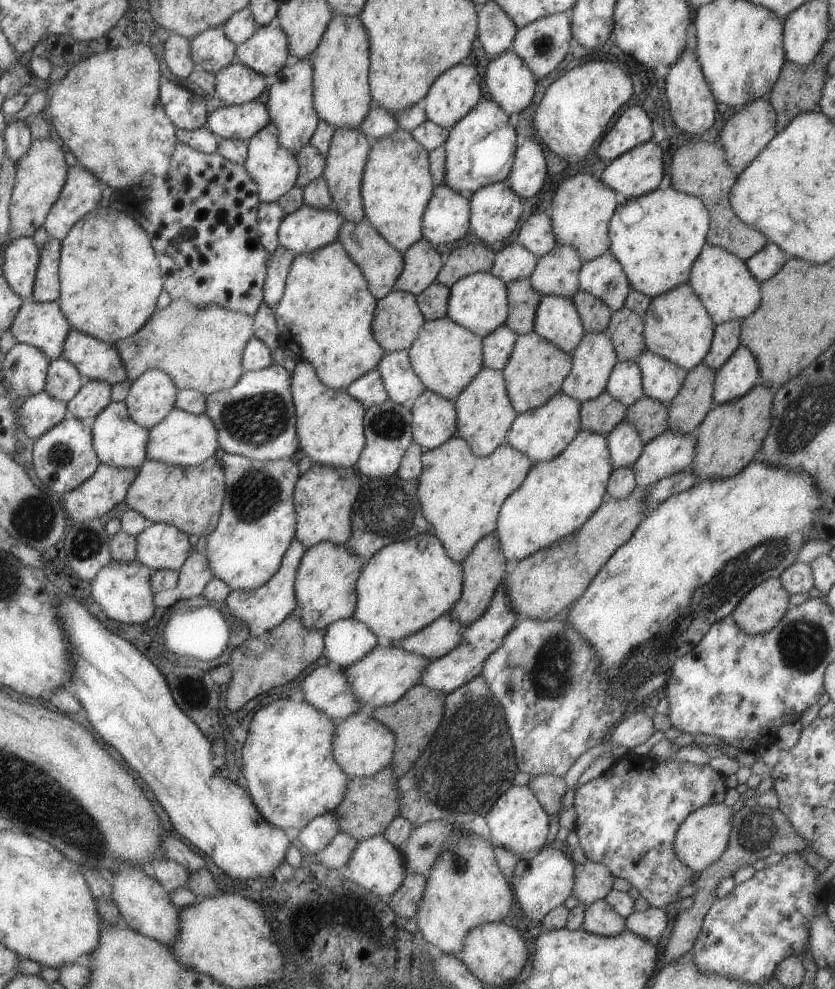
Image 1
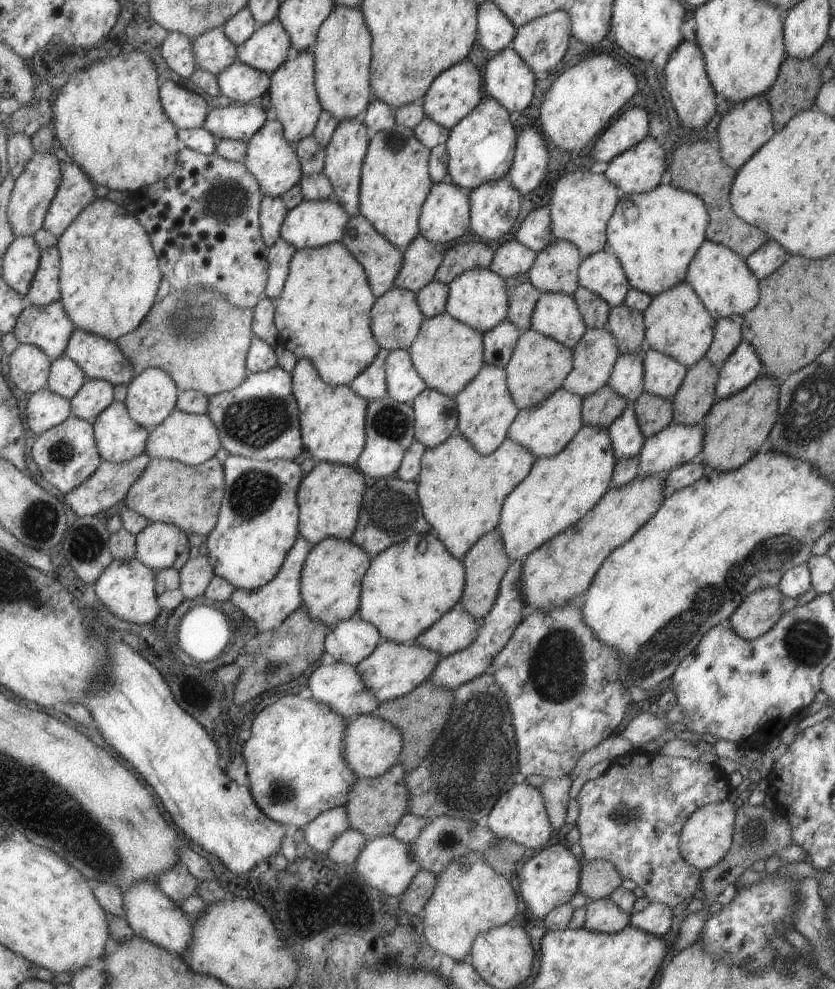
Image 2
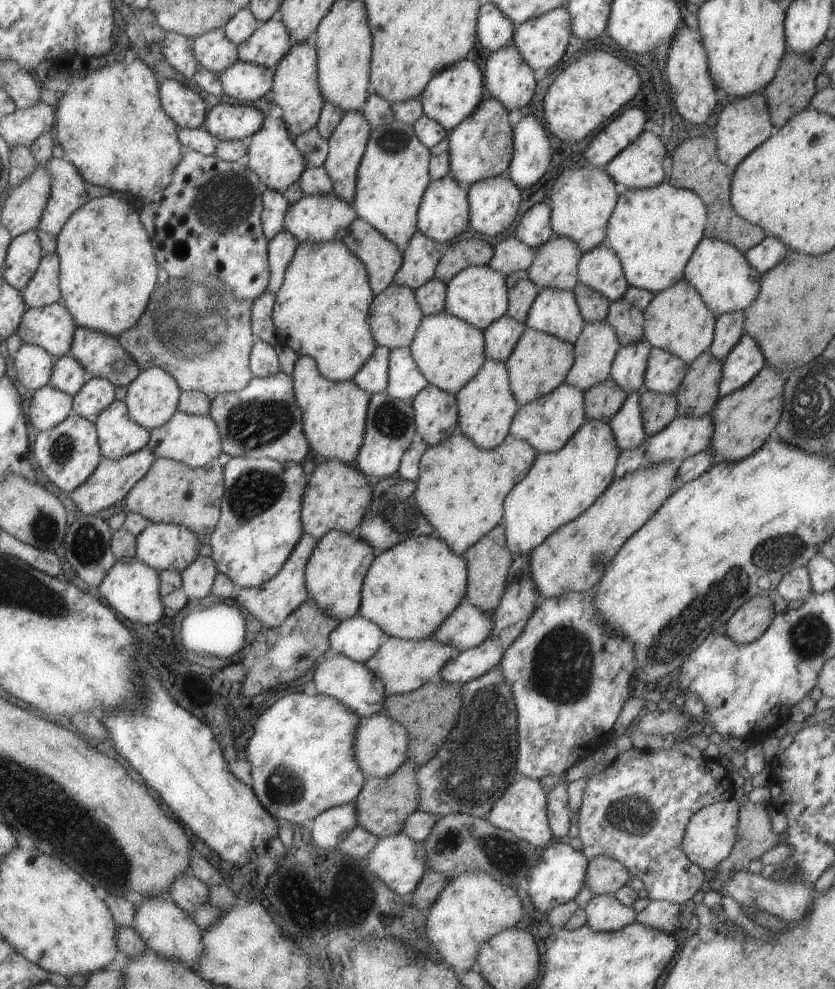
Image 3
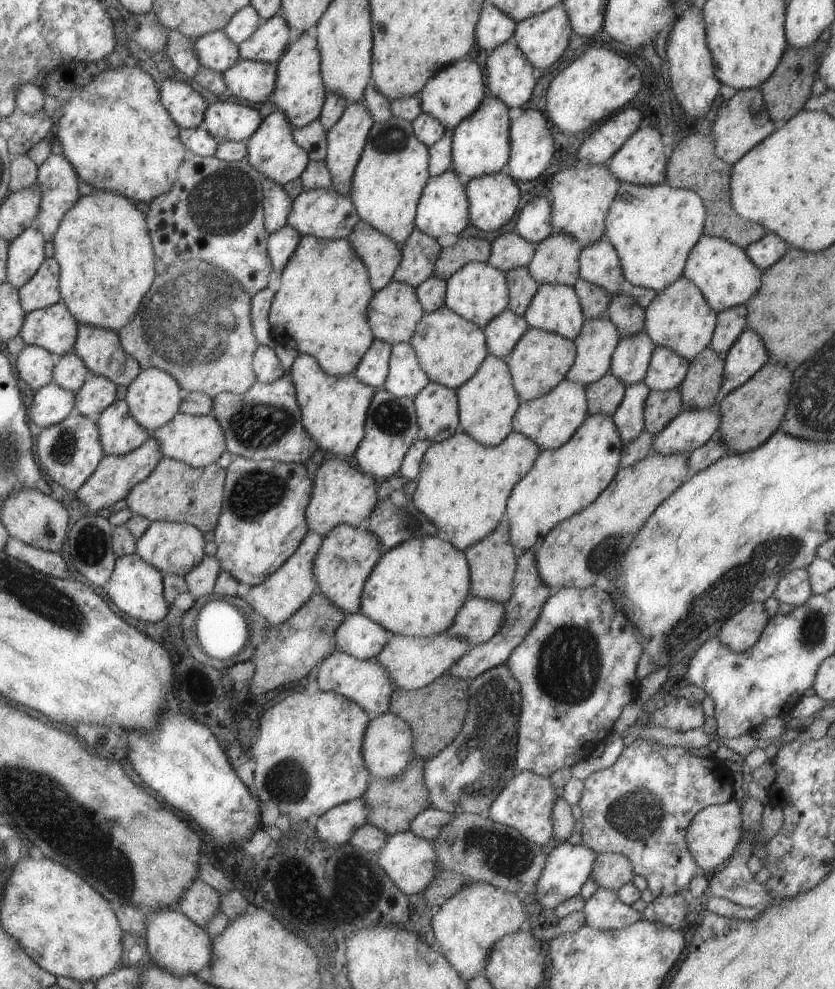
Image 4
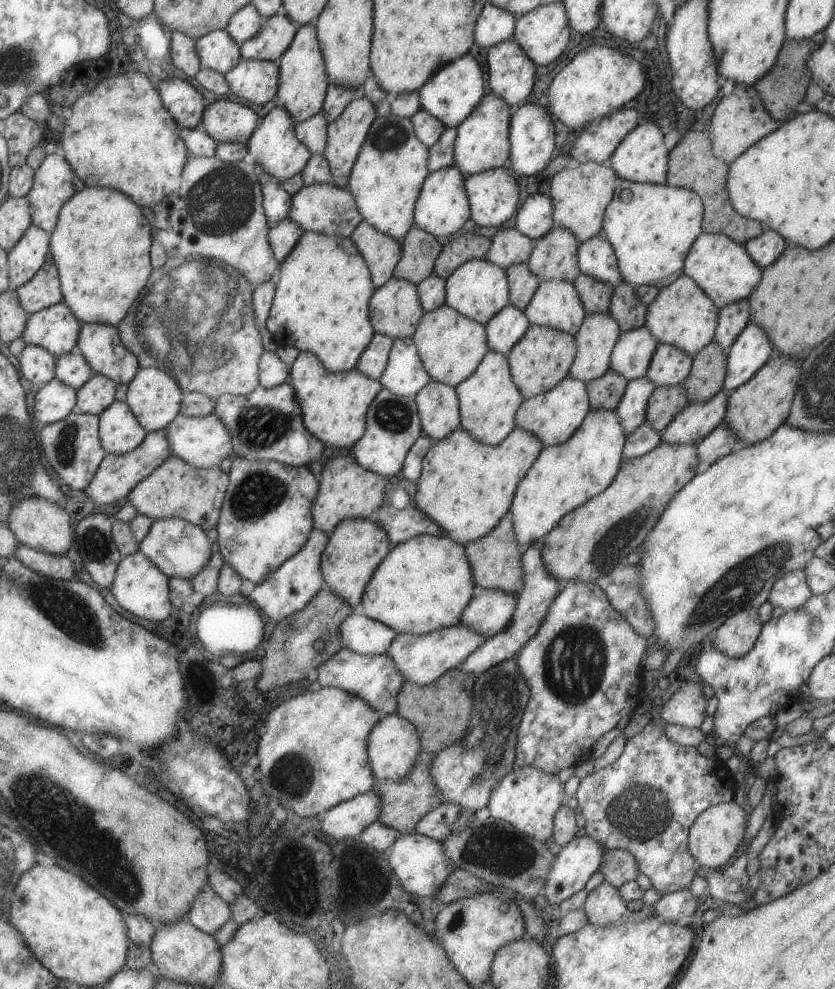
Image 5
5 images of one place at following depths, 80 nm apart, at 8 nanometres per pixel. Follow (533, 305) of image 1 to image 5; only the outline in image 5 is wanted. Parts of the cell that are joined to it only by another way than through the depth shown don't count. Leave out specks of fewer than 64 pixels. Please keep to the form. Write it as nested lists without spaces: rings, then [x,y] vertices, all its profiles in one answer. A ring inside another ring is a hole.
[[[526,263],[508,266],[504,271],[508,282],[509,303],[523,311],[535,294],[540,280],[530,271]]]

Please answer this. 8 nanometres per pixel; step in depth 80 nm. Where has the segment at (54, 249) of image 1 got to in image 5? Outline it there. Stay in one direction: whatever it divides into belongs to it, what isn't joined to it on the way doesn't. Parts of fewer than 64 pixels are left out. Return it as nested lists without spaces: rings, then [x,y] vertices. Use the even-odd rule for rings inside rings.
[[[43,263],[26,283],[14,288],[14,291],[21,308],[27,314],[62,301],[58,272],[54,264]]]

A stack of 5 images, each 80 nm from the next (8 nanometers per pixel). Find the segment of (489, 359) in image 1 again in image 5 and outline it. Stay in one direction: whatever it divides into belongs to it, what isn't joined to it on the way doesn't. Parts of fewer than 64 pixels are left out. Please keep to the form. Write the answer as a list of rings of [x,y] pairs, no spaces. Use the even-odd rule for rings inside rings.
[[[507,303],[484,324],[488,348],[507,354],[529,326],[524,311]]]

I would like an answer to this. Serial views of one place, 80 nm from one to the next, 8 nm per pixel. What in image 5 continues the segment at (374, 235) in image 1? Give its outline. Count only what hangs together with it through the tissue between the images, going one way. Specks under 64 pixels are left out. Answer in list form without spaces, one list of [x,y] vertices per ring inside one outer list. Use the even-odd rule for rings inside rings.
[[[363,220],[349,237],[366,262],[374,288],[380,287],[393,274],[401,256],[401,242],[375,230]]]

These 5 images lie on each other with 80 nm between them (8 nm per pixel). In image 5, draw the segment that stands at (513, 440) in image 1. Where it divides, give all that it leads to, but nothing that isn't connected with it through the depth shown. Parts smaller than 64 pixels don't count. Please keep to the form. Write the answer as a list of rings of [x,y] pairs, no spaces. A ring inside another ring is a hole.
[[[573,377],[562,378],[551,390],[523,399],[514,416],[517,427],[535,435],[543,444],[558,445],[565,442],[579,428],[583,417],[590,409],[586,383]]]

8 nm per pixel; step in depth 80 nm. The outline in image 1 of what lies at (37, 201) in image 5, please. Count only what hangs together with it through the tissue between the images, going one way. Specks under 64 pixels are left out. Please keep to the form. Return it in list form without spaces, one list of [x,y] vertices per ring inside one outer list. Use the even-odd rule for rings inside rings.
[[[78,164],[69,166],[65,184],[42,224],[47,235],[55,240],[63,240],[79,218],[87,216],[87,212],[97,208],[101,200],[102,186],[85,168]]]

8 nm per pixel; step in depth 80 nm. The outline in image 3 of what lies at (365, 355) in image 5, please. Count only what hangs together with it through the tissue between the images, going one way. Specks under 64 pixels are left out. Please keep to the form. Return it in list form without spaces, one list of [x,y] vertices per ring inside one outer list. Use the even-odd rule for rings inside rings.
[[[376,345],[374,351],[351,378],[353,383],[370,396],[373,393],[386,392],[389,351],[387,347]]]

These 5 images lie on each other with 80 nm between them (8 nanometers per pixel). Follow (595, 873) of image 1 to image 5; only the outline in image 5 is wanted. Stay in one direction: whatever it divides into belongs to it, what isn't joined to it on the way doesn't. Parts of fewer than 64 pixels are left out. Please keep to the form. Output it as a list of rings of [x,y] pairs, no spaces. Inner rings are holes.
[[[623,849],[605,850],[599,871],[605,882],[617,888],[626,882],[634,881],[640,873],[636,858]]]

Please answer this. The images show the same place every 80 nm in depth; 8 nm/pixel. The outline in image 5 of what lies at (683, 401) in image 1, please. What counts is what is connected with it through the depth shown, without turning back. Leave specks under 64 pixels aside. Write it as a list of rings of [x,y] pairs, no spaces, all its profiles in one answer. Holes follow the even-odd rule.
[[[711,341],[692,356],[687,378],[681,382],[689,403],[702,403],[722,389],[726,373],[726,355]]]

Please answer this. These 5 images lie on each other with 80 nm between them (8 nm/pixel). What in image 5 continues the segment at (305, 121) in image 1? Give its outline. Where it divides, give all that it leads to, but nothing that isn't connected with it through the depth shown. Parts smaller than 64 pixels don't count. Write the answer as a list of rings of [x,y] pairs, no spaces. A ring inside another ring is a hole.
[[[313,23],[300,25],[287,50],[277,59],[276,63],[279,86],[275,101],[291,115],[293,122],[306,121],[321,111],[329,82]]]

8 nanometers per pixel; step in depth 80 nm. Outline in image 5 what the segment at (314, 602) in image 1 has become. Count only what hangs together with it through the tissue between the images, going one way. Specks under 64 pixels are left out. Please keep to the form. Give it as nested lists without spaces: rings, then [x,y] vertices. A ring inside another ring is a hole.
[[[344,518],[329,534],[327,544],[321,553],[320,571],[326,588],[352,608],[359,610],[363,591],[377,565],[384,559],[384,556],[387,556],[390,548],[387,533],[374,519]]]

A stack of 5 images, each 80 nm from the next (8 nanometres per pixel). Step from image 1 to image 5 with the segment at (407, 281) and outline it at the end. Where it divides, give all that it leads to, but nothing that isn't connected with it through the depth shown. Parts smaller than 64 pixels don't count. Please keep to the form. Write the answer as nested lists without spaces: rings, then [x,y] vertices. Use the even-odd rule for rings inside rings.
[[[413,225],[401,240],[401,256],[393,269],[398,279],[421,282],[434,272],[434,260],[441,245],[432,234]]]

